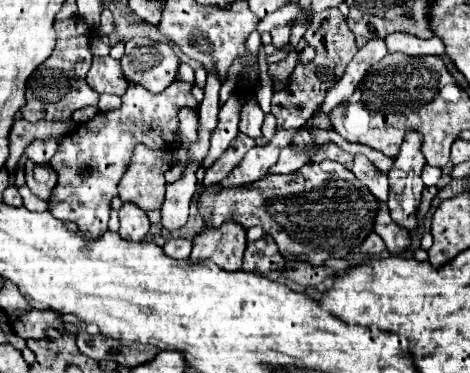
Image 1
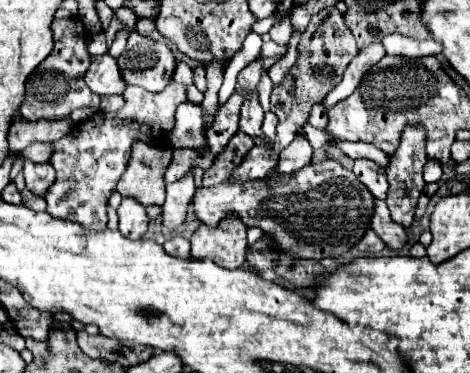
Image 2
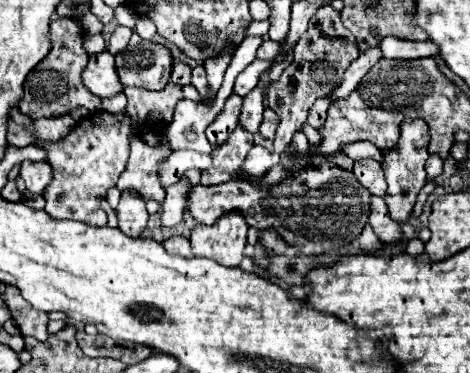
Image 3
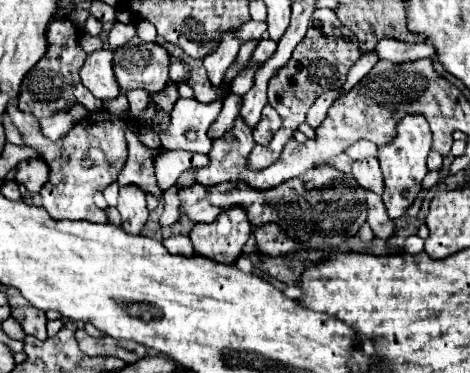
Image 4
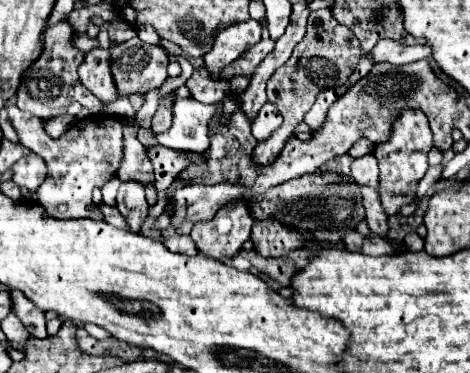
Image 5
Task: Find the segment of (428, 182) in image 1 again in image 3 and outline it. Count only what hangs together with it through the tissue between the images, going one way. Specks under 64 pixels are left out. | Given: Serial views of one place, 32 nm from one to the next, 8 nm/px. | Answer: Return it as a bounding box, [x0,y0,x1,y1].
[426,156,442,180]

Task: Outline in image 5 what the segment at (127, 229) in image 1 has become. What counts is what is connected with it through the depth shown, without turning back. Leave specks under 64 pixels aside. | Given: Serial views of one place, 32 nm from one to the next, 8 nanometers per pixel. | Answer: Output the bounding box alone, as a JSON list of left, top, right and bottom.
[116,184,148,234]

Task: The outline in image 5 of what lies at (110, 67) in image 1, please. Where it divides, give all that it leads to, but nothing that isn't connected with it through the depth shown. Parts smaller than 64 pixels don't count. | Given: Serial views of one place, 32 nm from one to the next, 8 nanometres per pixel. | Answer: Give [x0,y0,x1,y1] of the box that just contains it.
[78,48,118,104]

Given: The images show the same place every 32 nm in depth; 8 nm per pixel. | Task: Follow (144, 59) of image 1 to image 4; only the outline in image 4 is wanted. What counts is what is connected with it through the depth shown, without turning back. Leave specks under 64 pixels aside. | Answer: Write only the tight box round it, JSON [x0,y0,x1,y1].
[114,36,170,92]

